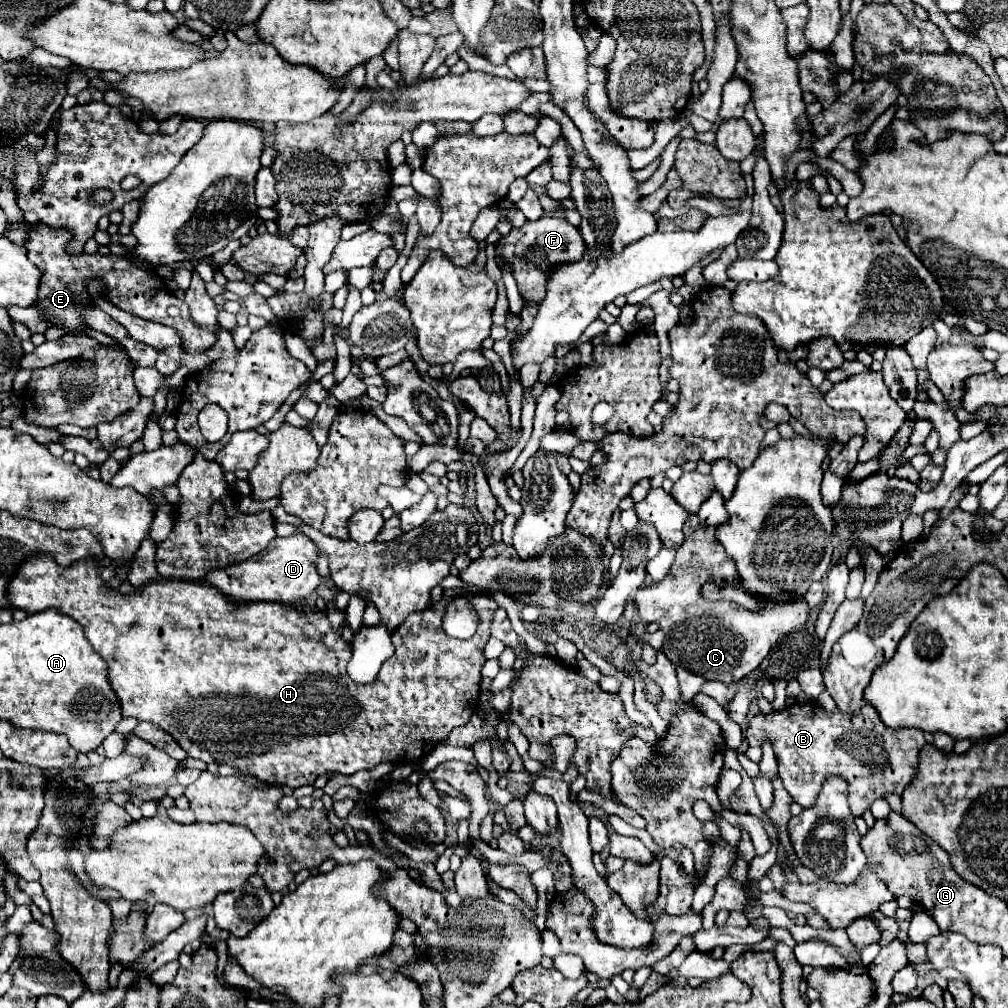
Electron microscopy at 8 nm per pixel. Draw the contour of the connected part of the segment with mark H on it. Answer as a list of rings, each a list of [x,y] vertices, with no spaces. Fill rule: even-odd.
[[[31,557],[27,565],[21,565],[17,571],[17,577],[9,581],[9,601],[13,601],[13,607],[23,609],[25,613],[33,615],[45,609],[57,609],[63,615],[73,617],[83,629],[87,641],[93,645],[93,649],[107,661],[109,665],[109,681],[113,681],[113,689],[117,689],[123,717],[137,717],[141,721],[153,721],[167,733],[175,737],[175,741],[187,751],[189,757],[201,759],[205,763],[227,763],[231,767],[237,767],[239,771],[251,773],[259,779],[267,781],[279,781],[287,783],[293,789],[301,785],[313,785],[317,775],[339,771],[343,775],[353,775],[361,769],[375,769],[381,763],[421,763],[437,745],[439,741],[447,739],[447,735],[457,727],[471,719],[475,709],[479,707],[479,695],[481,695],[481,667],[487,661],[483,655],[483,647],[489,639],[489,623],[493,619],[497,603],[493,597],[487,595],[471,595],[467,597],[473,607],[479,613],[479,627],[477,633],[471,639],[455,639],[449,637],[443,631],[443,615],[445,615],[445,597],[427,607],[421,613],[411,613],[395,631],[393,631],[393,645],[395,653],[391,659],[387,659],[373,683],[359,685],[347,675],[347,663],[351,659],[351,645],[341,637],[341,629],[333,629],[325,611],[313,611],[313,609],[301,609],[297,605],[285,605],[285,603],[265,603],[265,601],[229,601],[227,595],[223,595],[219,589],[213,589],[207,583],[193,583],[193,581],[153,581],[143,585],[143,589],[137,589],[133,595],[119,593],[115,589],[109,589],[103,585],[99,577],[99,569],[91,559],[77,561],[77,565],[71,565],[69,569],[61,569],[53,557]],[[279,733],[307,733],[297,739],[281,739]]]

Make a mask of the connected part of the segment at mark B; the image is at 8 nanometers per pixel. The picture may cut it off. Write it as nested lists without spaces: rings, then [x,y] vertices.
[[[863,701],[859,713],[841,713],[839,709],[829,713],[817,703],[795,703],[791,707],[785,707],[783,711],[771,713],[771,715],[757,713],[749,723],[745,739],[751,747],[761,745],[763,739],[769,739],[773,743],[783,785],[789,791],[789,795],[793,797],[793,801],[797,801],[805,809],[809,805],[813,805],[813,801],[817,799],[817,793],[821,789],[821,781],[825,779],[825,775],[829,775],[829,773],[845,775],[845,779],[849,781],[849,807],[853,809],[855,817],[861,817],[871,807],[871,803],[875,799],[881,799],[887,793],[903,795],[905,787],[917,775],[919,751],[925,745],[923,733],[917,729],[889,729],[879,719],[877,709],[873,705],[869,705],[867,701]]]

